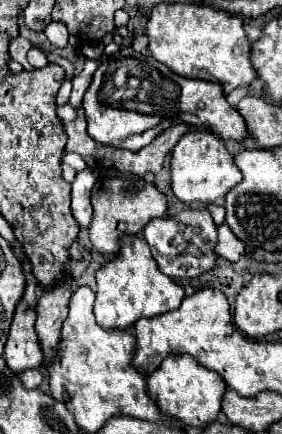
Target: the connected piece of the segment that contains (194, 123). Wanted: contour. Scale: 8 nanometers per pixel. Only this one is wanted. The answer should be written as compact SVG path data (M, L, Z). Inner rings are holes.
M131 47L121 49L109 57L105 57L99 63L99 67L93 75L93 81L83 97L83 109L87 115L87 133L95 141L99 141L103 145L113 145L119 149L129 149L129 151L139 151L139 149L147 147L159 133L163 133L171 125L179 125L179 123L191 125L195 129L207 129L207 131L219 135L225 143L233 141L233 143L243 145L247 141L247 125L245 125L241 113L227 103L227 97L225 97L221 85L199 81L199 79L179 77L173 71L169 71L165 65L155 61L151 55L137 53Z

